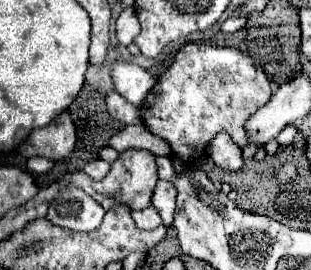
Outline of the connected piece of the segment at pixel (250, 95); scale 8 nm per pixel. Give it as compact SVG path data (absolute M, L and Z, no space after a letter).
M188 43L144 99L142 119L150 133L170 143L174 157L192 161L206 155L210 139L220 131L226 131L234 143L244 147L248 143L244 121L266 105L268 99L270 81L248 55L234 47Z

